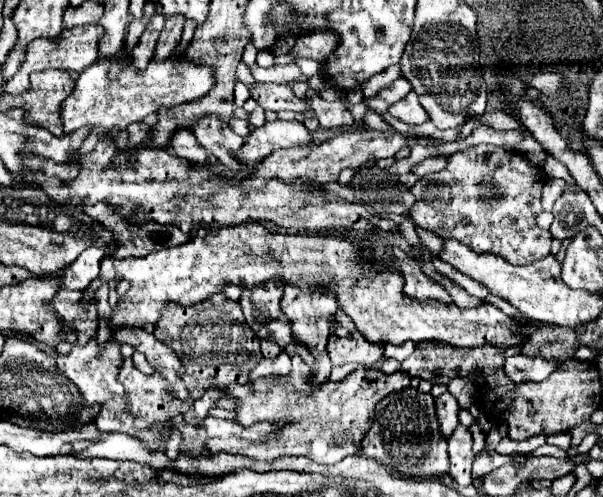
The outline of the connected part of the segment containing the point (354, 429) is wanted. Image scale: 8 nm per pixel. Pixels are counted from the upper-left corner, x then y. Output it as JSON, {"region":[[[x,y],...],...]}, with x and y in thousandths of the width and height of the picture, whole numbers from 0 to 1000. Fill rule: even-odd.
{"region":[[[494,714],[483,718],[481,753],[464,765],[428,765],[418,777],[385,777],[381,793],[395,805],[391,849],[415,857],[431,845],[478,845],[481,853],[468,865],[468,885],[444,889],[428,901],[421,922],[451,930],[464,918],[507,918],[527,934],[557,934],[580,913],[594,913],[597,889],[617,857],[617,837],[629,807],[647,793],[680,777],[680,757],[667,744],[637,753],[633,744],[592,742],[569,767],[542,765],[529,777],[517,775],[516,740]]]}

